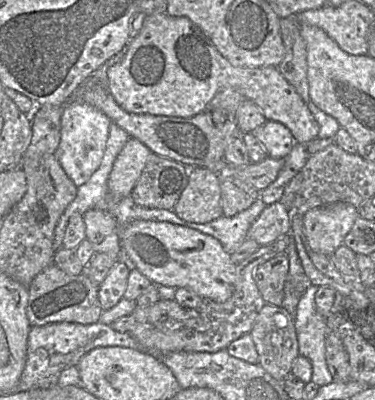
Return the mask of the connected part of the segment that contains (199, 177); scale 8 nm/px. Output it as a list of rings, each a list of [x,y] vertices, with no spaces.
[[[206,167],[189,168],[188,184],[174,212],[185,221],[205,224],[223,216],[218,175]]]

